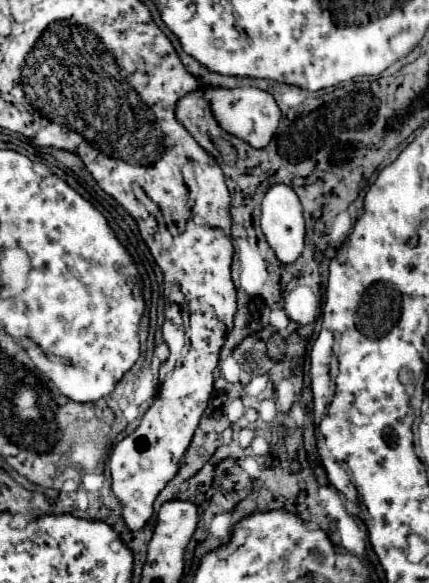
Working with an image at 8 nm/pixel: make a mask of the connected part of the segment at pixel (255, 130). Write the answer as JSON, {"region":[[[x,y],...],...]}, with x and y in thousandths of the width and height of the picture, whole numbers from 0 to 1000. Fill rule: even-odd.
{"region":[[[476,151],[476,168],[494,175],[494,192],[510,208],[513,216],[543,233],[564,237],[592,254],[620,250],[653,209],[653,189],[639,168],[601,151],[545,151],[545,154],[494,154]]]}

